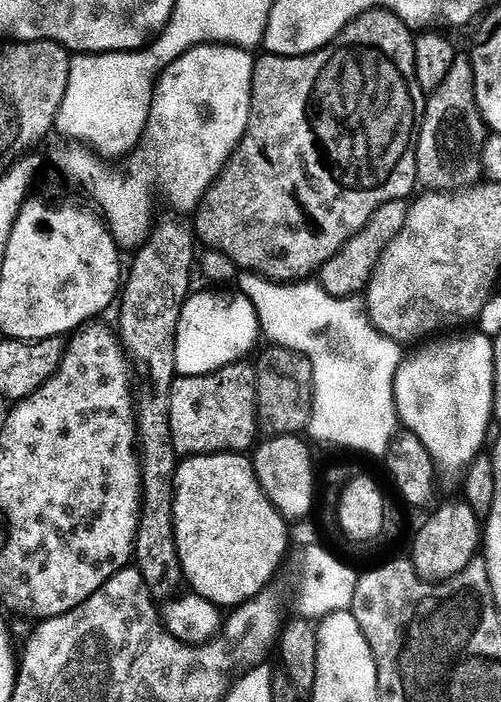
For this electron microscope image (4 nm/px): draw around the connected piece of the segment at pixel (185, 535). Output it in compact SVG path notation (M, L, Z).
M217 452L215 456L181 459L180 467L176 469L174 522L180 565L187 587L192 587L189 589L195 595L206 598L221 610L244 605L271 585L272 575L279 570L288 552L289 525L262 490L256 477L255 463L244 454Z

